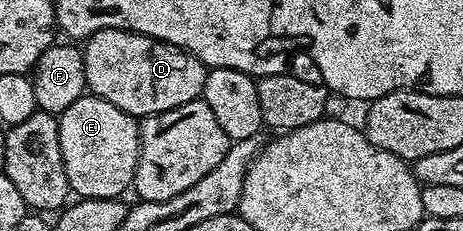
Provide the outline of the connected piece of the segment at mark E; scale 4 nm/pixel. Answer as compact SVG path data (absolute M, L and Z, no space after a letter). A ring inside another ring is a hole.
M83 94L79 100L72 102L68 110L58 116L60 130L60 154L64 158L64 170L70 183L71 193L88 200L113 200L121 197L122 191L129 189L134 182L138 165L138 146L140 143L140 124L135 117L124 110L104 102L104 98L93 94Z

